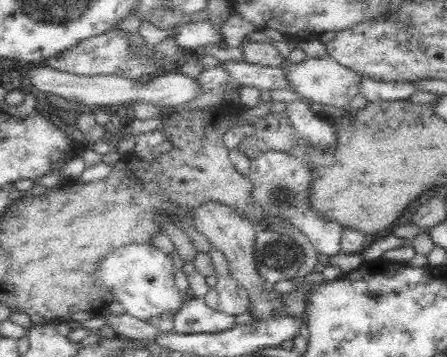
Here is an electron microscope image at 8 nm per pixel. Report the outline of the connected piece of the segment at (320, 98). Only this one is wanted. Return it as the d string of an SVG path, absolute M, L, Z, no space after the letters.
M309 38L299 43L299 48L306 53L306 59L301 64L283 64L280 68L285 70L292 91L298 93L302 99L308 99L318 105L328 105L337 109L345 109L359 94L361 76L351 72L348 68L337 64L325 50L325 44L315 38Z

